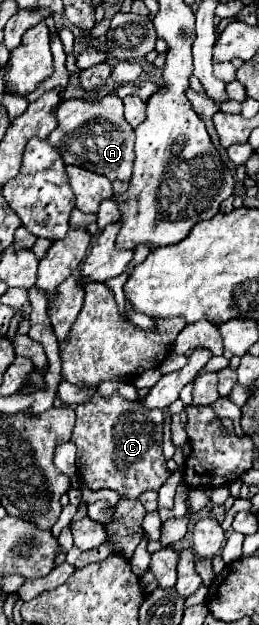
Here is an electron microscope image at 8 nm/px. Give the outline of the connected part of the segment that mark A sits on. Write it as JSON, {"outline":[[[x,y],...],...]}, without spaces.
{"outline":[[[114,94],[102,96],[100,100],[84,100],[84,98],[70,98],[62,100],[54,116],[58,126],[48,136],[48,142],[60,152],[66,164],[82,166],[90,172],[104,174],[106,178],[126,178],[132,176],[134,166],[134,142],[136,134],[134,128],[126,122],[122,114],[122,100]]]}

